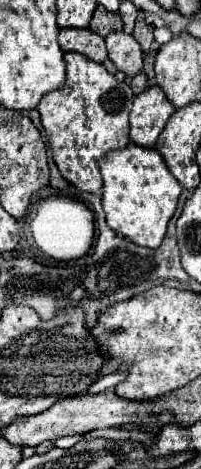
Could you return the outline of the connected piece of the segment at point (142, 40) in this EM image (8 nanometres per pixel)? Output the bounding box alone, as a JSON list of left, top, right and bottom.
[132,21,154,53]

